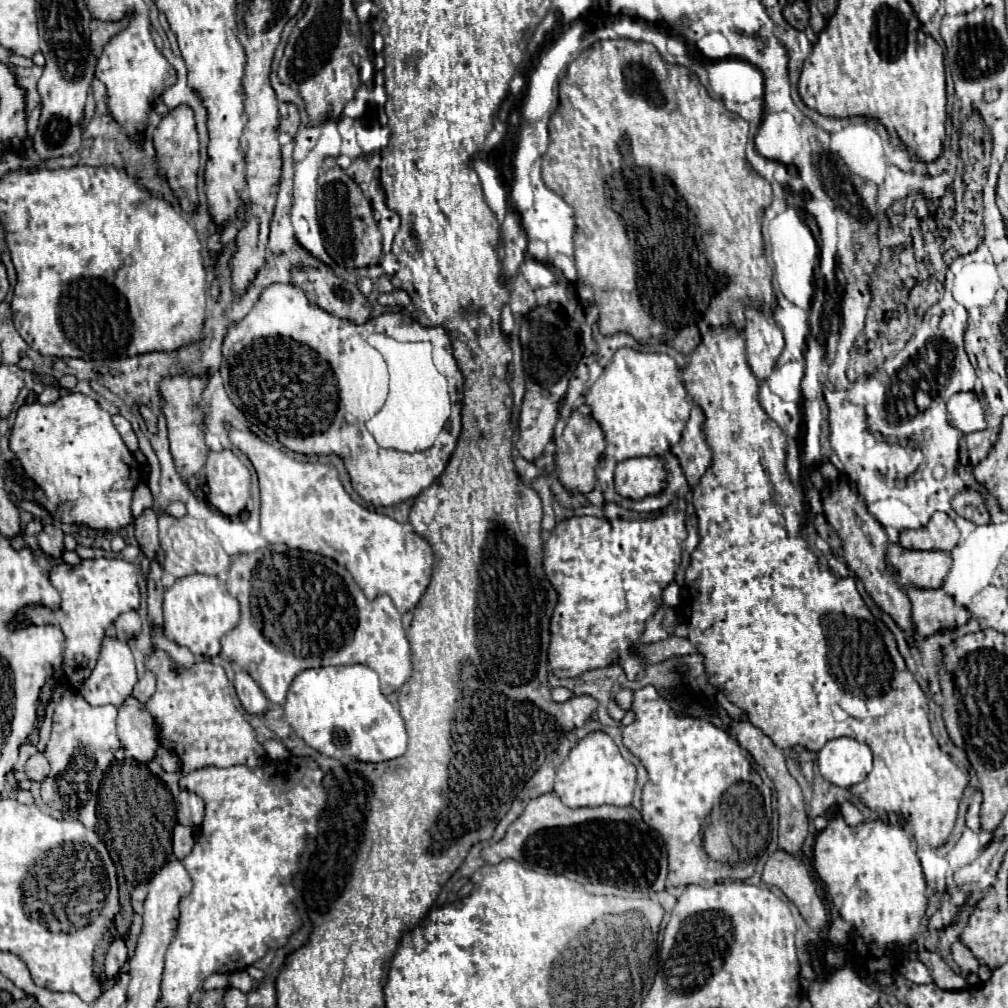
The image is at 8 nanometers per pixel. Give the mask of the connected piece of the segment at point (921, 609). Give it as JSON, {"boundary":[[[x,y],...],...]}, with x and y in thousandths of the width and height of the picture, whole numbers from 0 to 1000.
{"boundary":[[[900,584],[902,596],[906,600],[908,626],[914,632],[922,632],[934,624],[945,624],[961,614],[955,602],[949,602],[945,592],[936,584]]]}

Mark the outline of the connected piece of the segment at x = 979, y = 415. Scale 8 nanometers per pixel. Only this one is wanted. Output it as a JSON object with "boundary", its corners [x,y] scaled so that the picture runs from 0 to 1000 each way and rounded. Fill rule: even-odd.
{"boundary":[[[949,390],[939,398],[939,412],[953,430],[967,430],[979,424],[975,400],[969,390]]]}

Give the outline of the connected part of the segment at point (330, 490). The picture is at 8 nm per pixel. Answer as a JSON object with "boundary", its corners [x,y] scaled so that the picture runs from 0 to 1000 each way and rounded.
{"boundary":[[[229,426],[227,436],[233,443],[237,443],[239,449],[247,453],[255,467],[259,485],[259,529],[267,539],[283,539],[289,545],[316,549],[320,553],[334,557],[336,561],[344,563],[344,566],[348,566],[352,578],[358,582],[364,594],[372,594],[374,590],[386,590],[396,608],[408,606],[418,596],[430,566],[430,547],[422,533],[418,533],[412,527],[402,527],[398,519],[384,511],[376,511],[354,501],[340,485],[332,463],[293,457],[279,445],[243,428]]]}

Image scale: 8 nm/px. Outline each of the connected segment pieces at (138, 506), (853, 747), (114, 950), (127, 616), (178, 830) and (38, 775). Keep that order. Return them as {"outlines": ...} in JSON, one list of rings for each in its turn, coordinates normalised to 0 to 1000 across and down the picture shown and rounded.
{"outlines":[[[[140,479],[136,485],[134,485],[134,491],[132,491],[132,499],[130,499],[130,507],[132,507],[132,515],[136,515],[142,505],[150,503],[152,499],[152,493],[150,493],[150,487],[144,479]]],[[[846,731],[820,735],[811,749],[814,769],[832,781],[844,781],[856,775],[866,761],[866,745],[860,737]]],[[[114,932],[104,947],[104,965],[106,969],[114,969],[118,965],[118,961],[124,957],[126,953],[126,939],[124,939],[124,932]]],[[[128,606],[128,608],[122,608],[114,614],[114,632],[120,634],[120,636],[126,636],[126,634],[132,634],[140,628],[140,614],[136,610],[136,606]]],[[[174,818],[172,822],[172,848],[176,852],[182,852],[189,846],[191,842],[191,822],[189,820],[184,820],[184,818]]],[[[41,747],[33,749],[33,751],[27,755],[27,759],[25,759],[25,767],[27,767],[27,771],[29,771],[31,775],[39,775],[39,777],[43,777],[43,775],[47,773],[49,765],[51,765],[49,755],[47,755],[45,749],[41,749]]]]}

